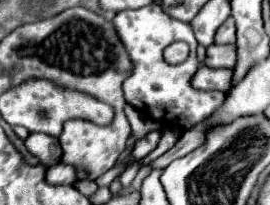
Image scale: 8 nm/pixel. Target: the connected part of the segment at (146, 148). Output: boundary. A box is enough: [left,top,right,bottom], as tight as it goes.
[132,129,161,159]

